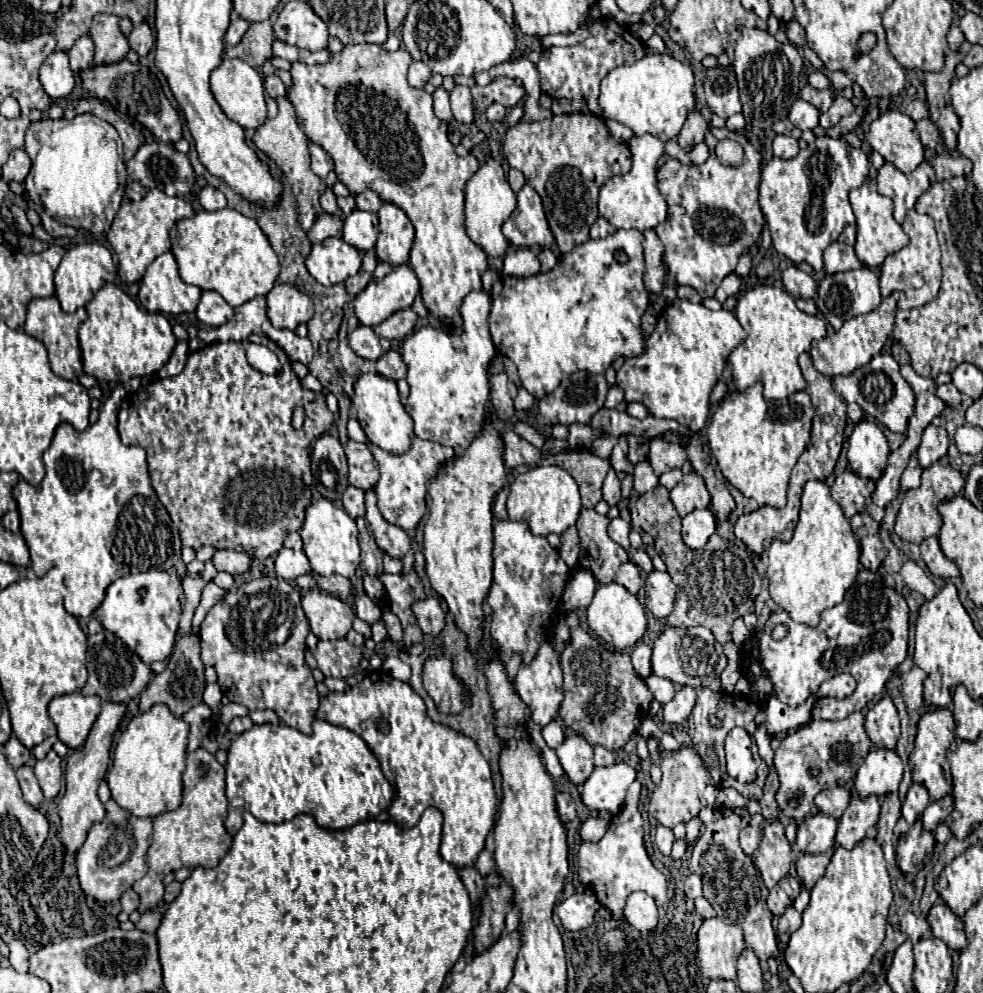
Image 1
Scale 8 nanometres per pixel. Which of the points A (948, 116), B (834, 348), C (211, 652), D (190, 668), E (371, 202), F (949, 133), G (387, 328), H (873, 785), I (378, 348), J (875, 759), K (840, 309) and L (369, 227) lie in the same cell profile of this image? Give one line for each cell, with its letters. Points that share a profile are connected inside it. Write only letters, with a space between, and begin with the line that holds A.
A F
B
C
D
E
G
H J
I
K
L

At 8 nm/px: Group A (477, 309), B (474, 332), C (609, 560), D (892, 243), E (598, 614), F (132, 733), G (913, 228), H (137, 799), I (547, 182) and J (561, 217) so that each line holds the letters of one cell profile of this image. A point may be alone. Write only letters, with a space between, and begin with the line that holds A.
A B
C
D
E
F H
G
I J

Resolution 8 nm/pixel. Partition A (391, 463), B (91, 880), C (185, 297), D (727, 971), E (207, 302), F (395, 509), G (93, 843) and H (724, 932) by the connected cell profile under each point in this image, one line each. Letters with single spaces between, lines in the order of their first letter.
A F
B G
C
D H
E

